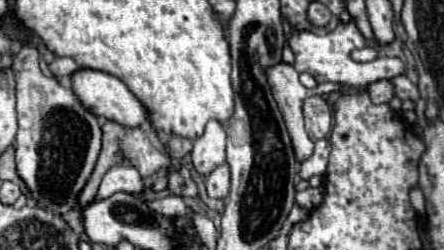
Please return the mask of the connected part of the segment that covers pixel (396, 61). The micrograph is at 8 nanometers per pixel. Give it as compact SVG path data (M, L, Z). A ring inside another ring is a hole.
M352 18L348 24L340 22L330 34L316 36L308 30L292 30L288 44L294 52L294 66L298 72L308 72L316 78L316 82L338 82L352 88L366 88L378 80L390 80L392 76L398 76L404 72L404 62L400 58L376 58L372 62L356 62L352 60L352 50L366 48L366 38L356 26L356 20Z

